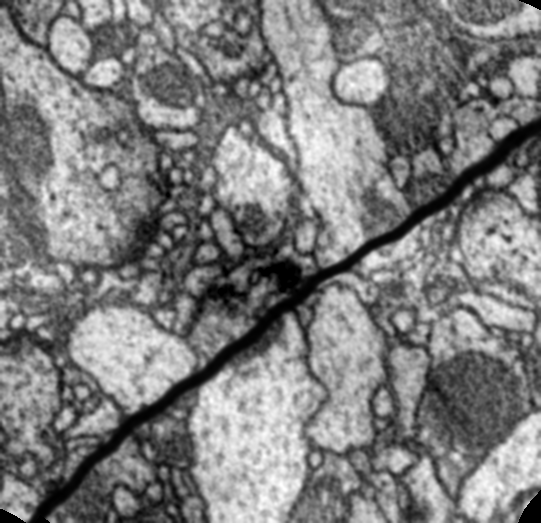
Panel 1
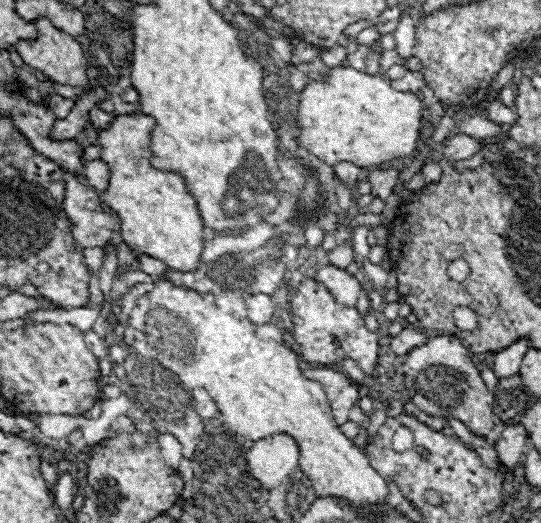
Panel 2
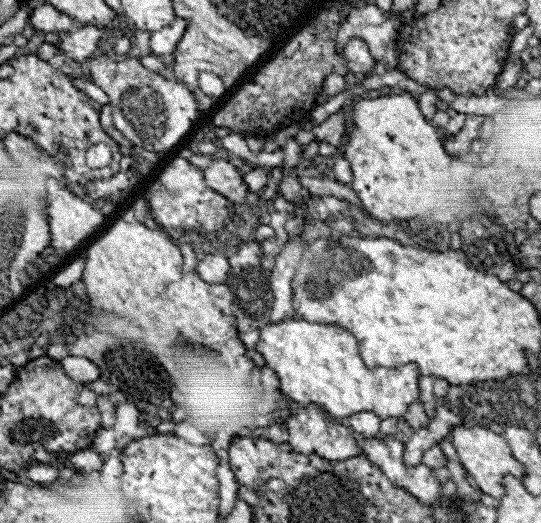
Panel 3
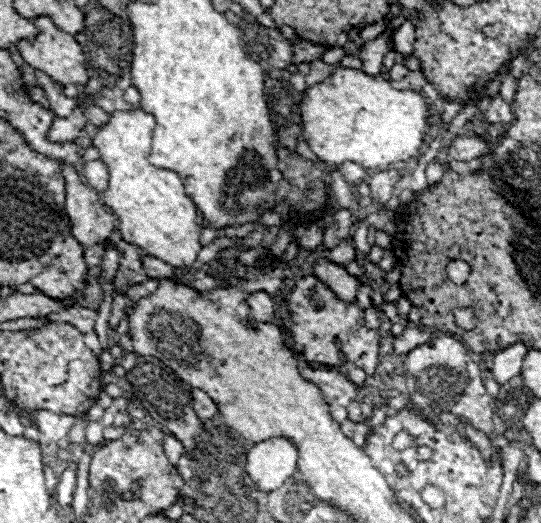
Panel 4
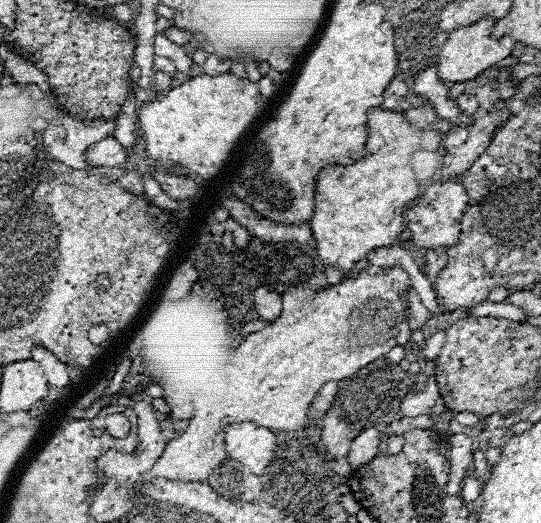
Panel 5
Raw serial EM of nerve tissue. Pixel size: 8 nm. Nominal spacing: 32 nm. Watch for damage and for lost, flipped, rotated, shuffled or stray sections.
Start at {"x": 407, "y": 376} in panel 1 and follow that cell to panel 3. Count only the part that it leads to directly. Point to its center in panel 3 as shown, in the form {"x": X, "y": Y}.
{"x": 310, "y": 431}

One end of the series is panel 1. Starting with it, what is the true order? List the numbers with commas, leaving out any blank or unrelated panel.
1, 4, 2, 3, 5

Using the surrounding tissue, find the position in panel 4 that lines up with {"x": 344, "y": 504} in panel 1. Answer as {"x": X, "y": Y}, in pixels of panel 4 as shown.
{"x": 90, "y": 67}

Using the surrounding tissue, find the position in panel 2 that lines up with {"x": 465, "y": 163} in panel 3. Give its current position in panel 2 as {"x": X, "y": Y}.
{"x": 347, "y": 52}

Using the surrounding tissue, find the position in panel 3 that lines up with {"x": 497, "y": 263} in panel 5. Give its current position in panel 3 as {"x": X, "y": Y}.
{"x": 275, "y": 493}

